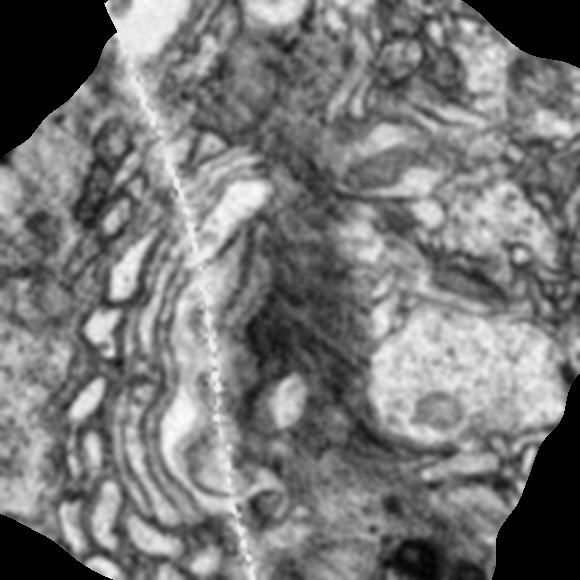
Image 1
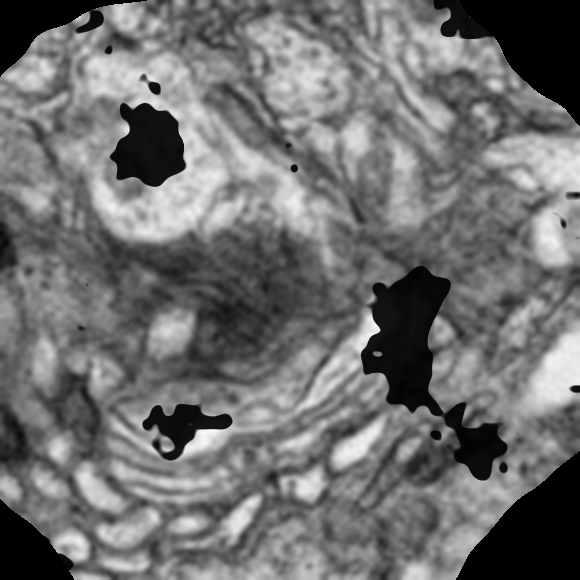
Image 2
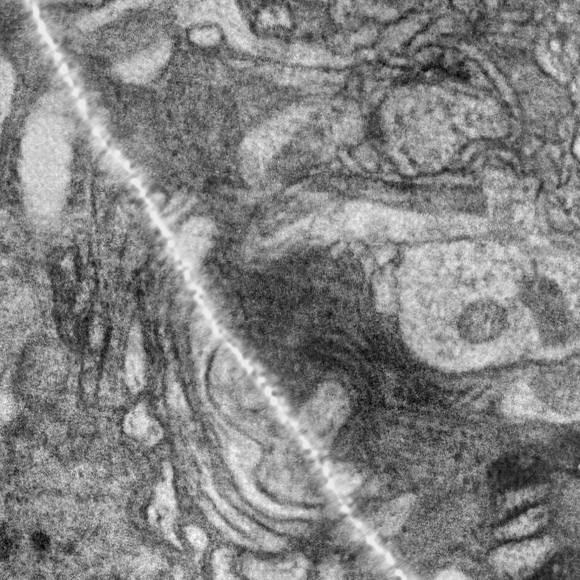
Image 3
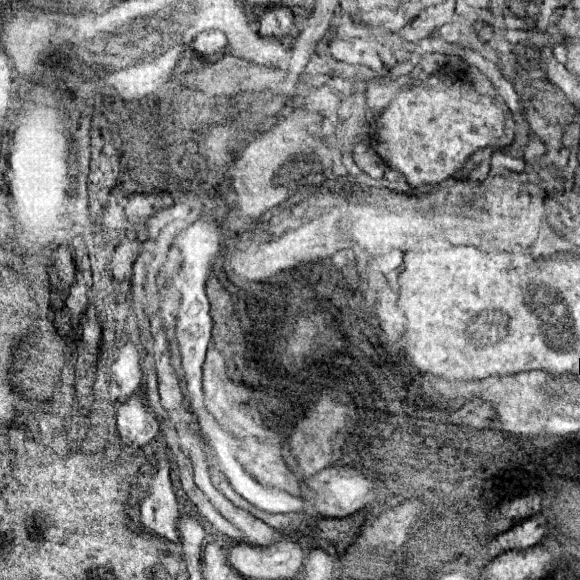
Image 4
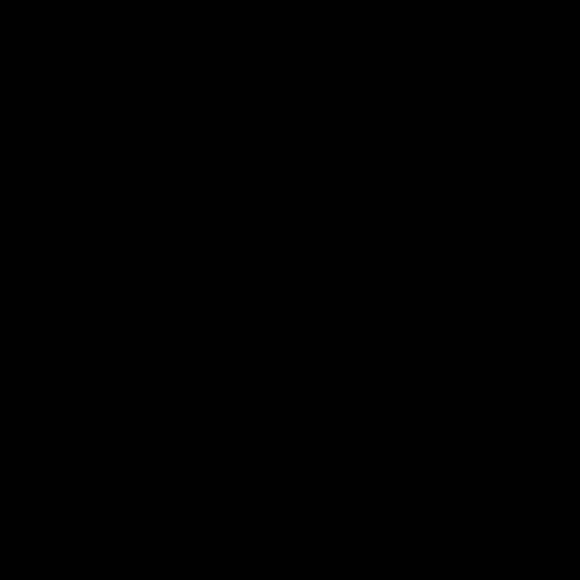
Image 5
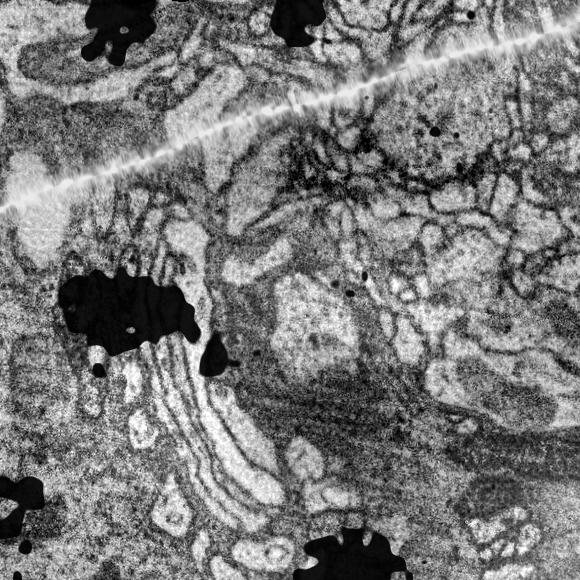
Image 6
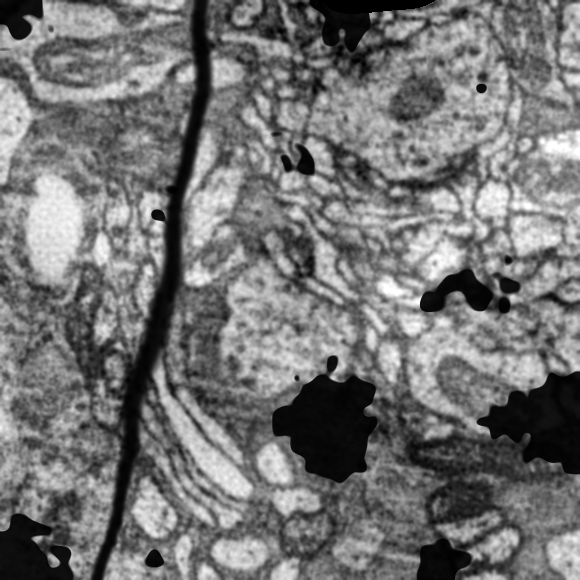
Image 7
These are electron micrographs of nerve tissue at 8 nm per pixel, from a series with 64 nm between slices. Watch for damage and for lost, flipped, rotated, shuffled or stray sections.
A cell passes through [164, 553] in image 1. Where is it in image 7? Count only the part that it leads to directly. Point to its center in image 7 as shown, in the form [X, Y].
[238, 555]

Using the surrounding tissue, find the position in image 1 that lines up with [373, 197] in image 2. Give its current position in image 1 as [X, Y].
[356, 176]

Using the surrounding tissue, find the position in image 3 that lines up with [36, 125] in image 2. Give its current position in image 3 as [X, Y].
[579, 353]

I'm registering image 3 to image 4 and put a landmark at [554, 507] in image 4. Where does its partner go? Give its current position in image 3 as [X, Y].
[549, 500]

